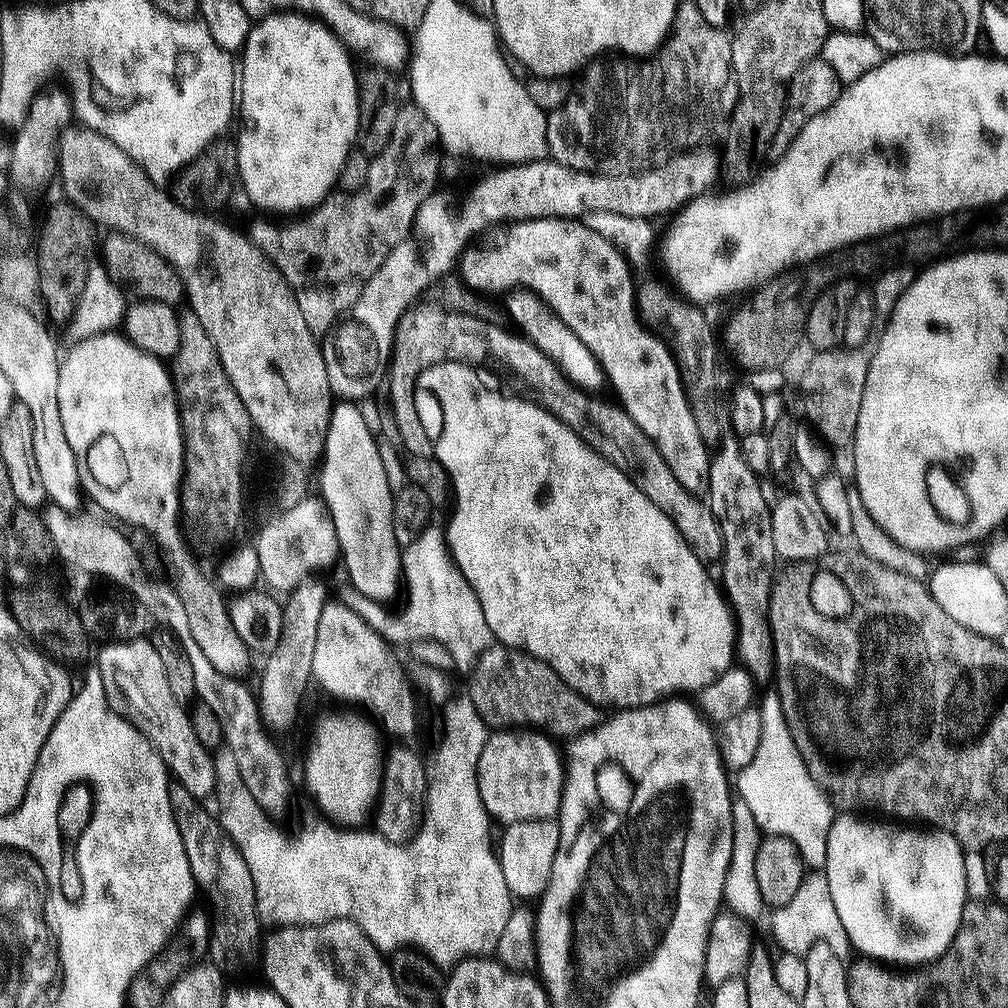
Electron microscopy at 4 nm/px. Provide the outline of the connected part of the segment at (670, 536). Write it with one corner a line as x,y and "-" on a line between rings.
462,360
438,362
422,370
419,387
433,392
440,407
440,437
437,435
434,440
434,456
452,483
453,496
452,517
446,527
447,552
456,571
474,590
493,637
507,648
528,652
549,664
566,686
585,696
591,704
617,704
615,707
620,710
642,708
677,694
688,694
684,692
699,693
700,689
733,667
737,634
734,613
721,585
708,577
705,561
684,541
671,518
662,514
662,510
658,510
658,506
654,506
654,502
650,502
634,482
630,482
617,464
597,452
583,436
563,424
547,408
531,399
519,400
516,396
503,396
484,388
479,374
472,368
475,367
471,363

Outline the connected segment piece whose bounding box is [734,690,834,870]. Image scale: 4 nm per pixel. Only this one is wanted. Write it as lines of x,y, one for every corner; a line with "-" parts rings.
768,690
764,701
761,704
759,701
758,709
761,714
761,741
750,764
735,777
739,799
749,806
761,833
784,836
800,852
801,860
809,869
819,869
826,858
826,838
834,819
834,809
806,770
802,754
790,734
790,726
786,726
779,694

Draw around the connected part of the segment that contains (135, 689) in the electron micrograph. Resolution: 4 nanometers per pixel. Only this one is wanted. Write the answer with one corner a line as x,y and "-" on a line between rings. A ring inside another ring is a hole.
151,639
117,640
103,645
104,649
94,656
95,667
100,668
105,694
109,698
121,696
124,699
123,711
131,720
136,731
145,736
152,749
164,759
171,779
180,784
197,798
211,797
216,790
216,765
210,752
205,749
194,730
185,705
170,694
170,682
166,682
166,666
158,658

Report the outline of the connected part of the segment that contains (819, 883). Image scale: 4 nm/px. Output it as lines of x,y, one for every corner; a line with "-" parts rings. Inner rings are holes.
812,872
805,875
797,894
784,906
772,913
772,932
780,950
783,953
803,955
810,946
818,941
824,941
840,959
847,959
852,947
842,926
838,912
834,910
834,902
830,897
828,880
822,872

